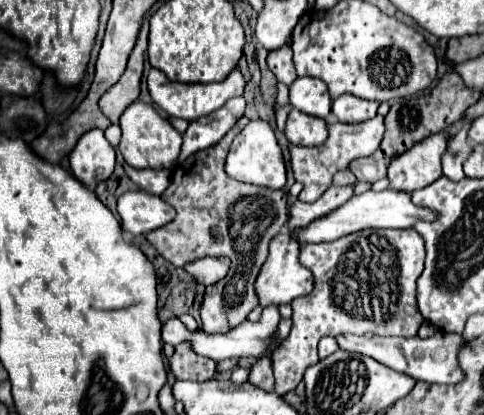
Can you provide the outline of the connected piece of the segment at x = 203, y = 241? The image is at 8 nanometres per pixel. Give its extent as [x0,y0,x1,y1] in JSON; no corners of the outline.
[148,118,288,334]

